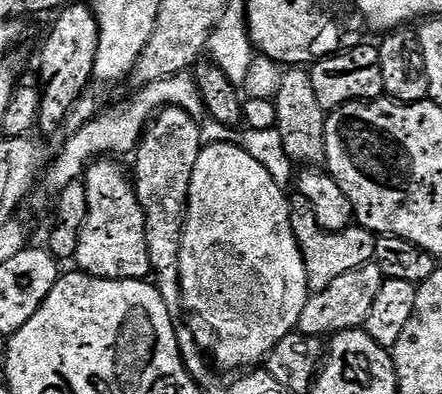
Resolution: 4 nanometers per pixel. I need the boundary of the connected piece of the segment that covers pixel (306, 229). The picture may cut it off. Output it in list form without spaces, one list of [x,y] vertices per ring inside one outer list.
[[[295,200],[290,203],[291,227],[293,236],[299,245],[301,256],[305,260],[305,276],[307,277],[307,289],[314,292],[329,288],[337,276],[345,276],[345,272],[353,272],[353,268],[361,268],[367,262],[375,260],[376,235],[363,226],[352,224],[344,230],[329,232],[313,220],[313,212],[307,207],[306,202]]]

